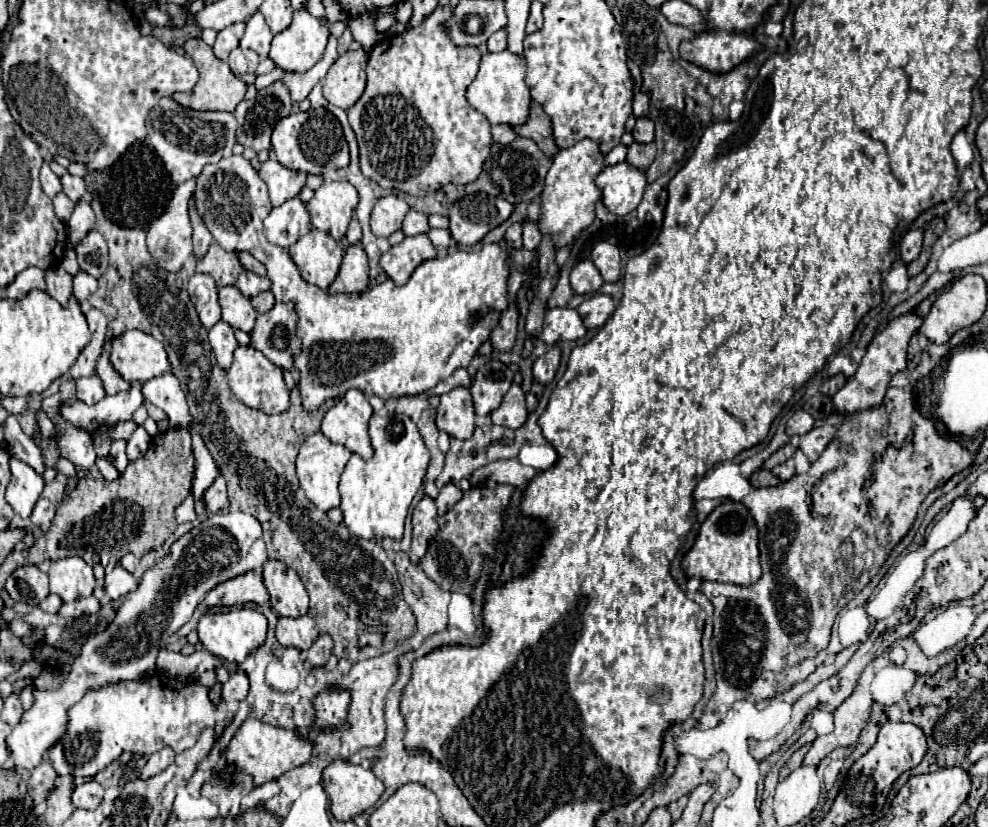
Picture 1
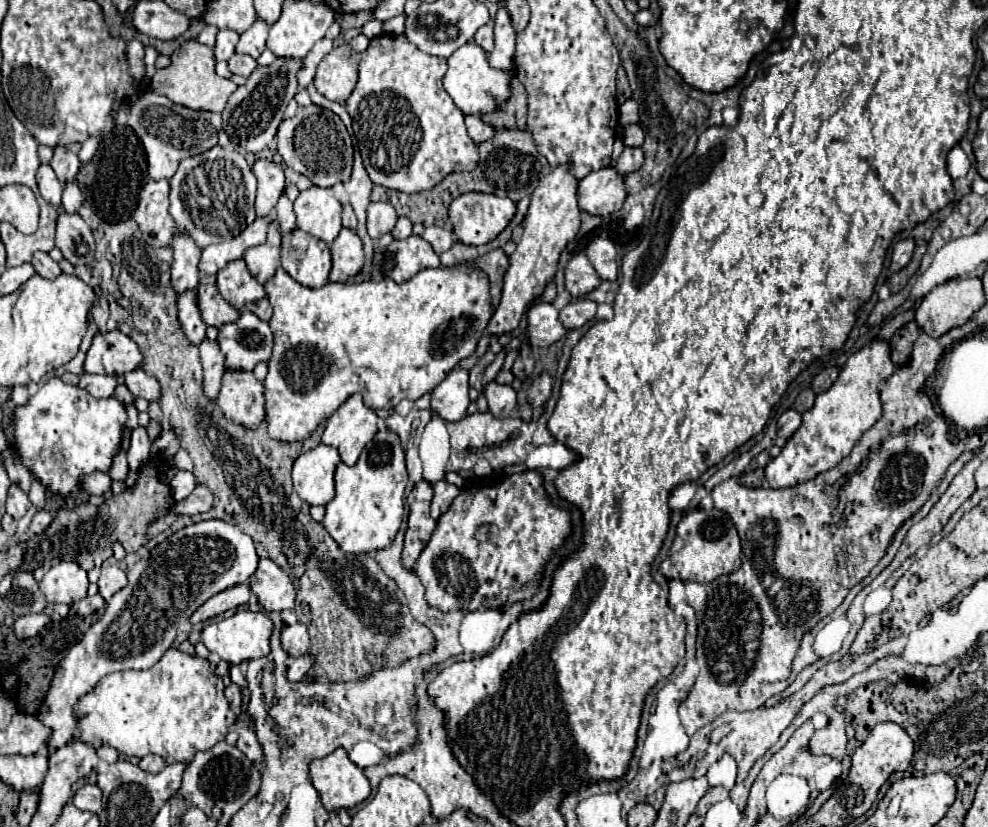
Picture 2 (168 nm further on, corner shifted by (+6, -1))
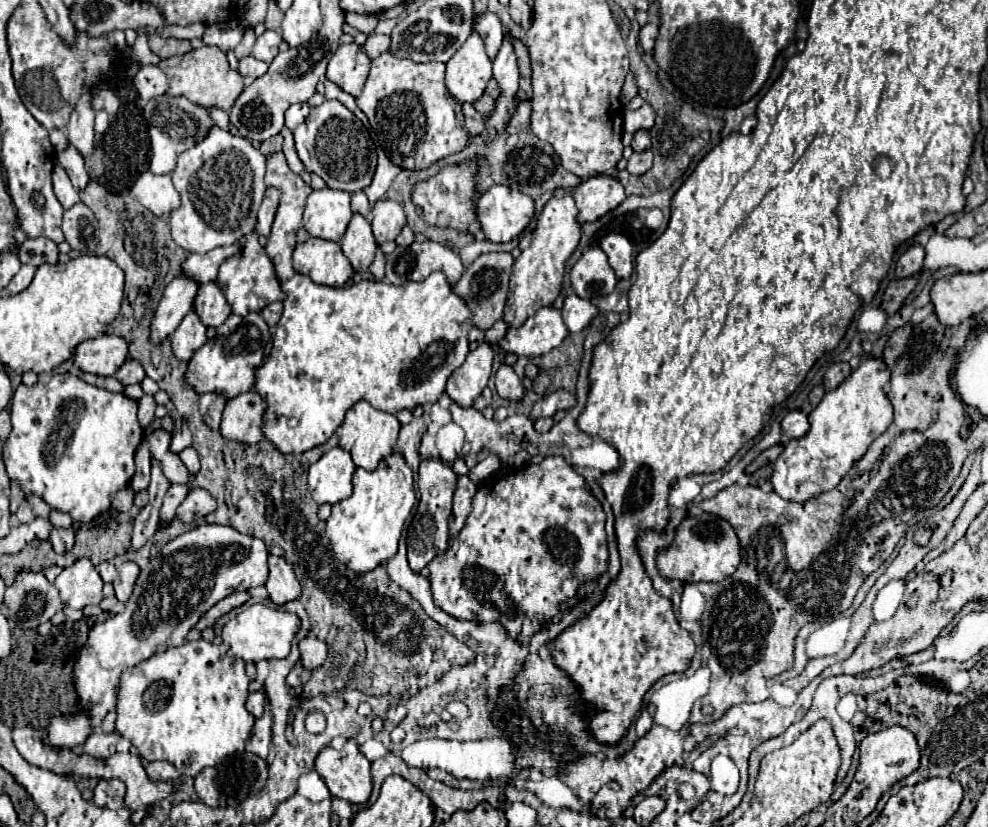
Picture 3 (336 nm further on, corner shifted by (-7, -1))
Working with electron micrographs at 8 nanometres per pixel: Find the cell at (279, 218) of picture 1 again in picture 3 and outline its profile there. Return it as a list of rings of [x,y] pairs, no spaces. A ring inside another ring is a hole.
[[[239,244],[225,246],[225,248],[215,248],[205,254],[189,254],[187,260],[181,264],[181,274],[187,278],[193,278],[195,282],[213,282],[217,278],[217,268],[219,264],[229,258],[239,254]]]

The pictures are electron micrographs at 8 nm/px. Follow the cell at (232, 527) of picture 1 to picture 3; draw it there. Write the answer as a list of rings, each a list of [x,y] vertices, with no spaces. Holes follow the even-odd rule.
[[[203,524],[197,526],[171,542],[167,542],[157,558],[153,558],[147,568],[141,570],[133,596],[127,602],[127,608],[119,616],[111,616],[101,624],[95,624],[89,632],[87,644],[79,652],[79,658],[75,662],[73,678],[75,678],[75,690],[79,700],[79,708],[93,718],[93,728],[101,724],[105,714],[115,708],[117,704],[117,688],[119,688],[119,676],[127,666],[135,666],[147,658],[151,658],[159,650],[167,650],[171,646],[181,646],[185,642],[187,632],[199,622],[199,618],[215,606],[219,600],[231,596],[233,592],[251,590],[255,586],[261,586],[267,582],[269,568],[267,568],[267,548],[265,542],[253,536],[245,536],[237,532],[231,526],[219,526],[219,524]]]

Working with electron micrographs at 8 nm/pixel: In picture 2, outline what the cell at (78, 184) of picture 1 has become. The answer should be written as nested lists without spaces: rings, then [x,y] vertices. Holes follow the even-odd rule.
[[[58,146],[58,148],[54,150],[54,158],[52,158],[50,166],[52,166],[52,170],[56,172],[58,180],[62,182],[62,186],[64,186],[64,184],[76,180],[76,174],[78,174],[78,168],[80,168],[80,162],[78,162],[78,156],[72,154],[68,148]]]

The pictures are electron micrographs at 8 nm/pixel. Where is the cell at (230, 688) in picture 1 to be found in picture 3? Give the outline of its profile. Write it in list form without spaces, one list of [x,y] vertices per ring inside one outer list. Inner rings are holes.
[[[251,692],[249,700],[247,700],[247,710],[249,710],[255,718],[263,716],[263,712],[265,712],[265,694],[263,694],[263,692]]]

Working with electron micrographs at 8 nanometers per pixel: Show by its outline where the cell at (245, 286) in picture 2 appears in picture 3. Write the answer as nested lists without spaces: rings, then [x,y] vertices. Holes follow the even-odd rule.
[[[249,232],[247,236],[241,236],[237,242],[241,246],[241,252],[237,256],[227,258],[219,266],[219,276],[217,276],[217,286],[221,288],[223,296],[227,298],[231,312],[245,316],[249,312],[261,312],[267,304],[271,304],[275,300],[285,300],[281,282],[277,280],[277,274],[273,268],[273,262],[267,256],[265,248],[259,244],[257,234]]]

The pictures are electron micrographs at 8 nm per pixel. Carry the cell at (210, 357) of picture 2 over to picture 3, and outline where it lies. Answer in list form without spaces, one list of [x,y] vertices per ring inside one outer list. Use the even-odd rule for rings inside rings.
[[[203,394],[199,398],[199,412],[203,416],[203,422],[211,430],[217,430],[219,428],[223,408],[225,408],[225,398],[219,396],[219,394]]]

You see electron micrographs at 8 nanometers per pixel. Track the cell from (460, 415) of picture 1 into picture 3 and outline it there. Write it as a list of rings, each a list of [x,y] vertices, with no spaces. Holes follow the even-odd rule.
[[[481,342],[467,354],[467,360],[457,370],[453,370],[453,374],[447,380],[447,394],[453,402],[457,402],[463,408],[469,408],[473,404],[473,400],[487,386],[493,356],[495,352],[491,344]]]

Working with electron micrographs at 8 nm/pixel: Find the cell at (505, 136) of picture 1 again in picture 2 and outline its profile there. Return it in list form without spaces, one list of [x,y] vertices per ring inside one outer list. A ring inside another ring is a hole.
[[[466,116],[466,128],[468,128],[468,136],[476,144],[482,144],[490,140],[490,136],[494,136],[494,128],[490,128],[490,124],[482,122],[482,118],[478,116]]]

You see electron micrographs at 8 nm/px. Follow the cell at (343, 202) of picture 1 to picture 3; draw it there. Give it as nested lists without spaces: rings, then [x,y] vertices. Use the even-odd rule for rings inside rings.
[[[313,190],[303,210],[303,226],[311,236],[339,242],[351,220],[349,194],[341,190]]]

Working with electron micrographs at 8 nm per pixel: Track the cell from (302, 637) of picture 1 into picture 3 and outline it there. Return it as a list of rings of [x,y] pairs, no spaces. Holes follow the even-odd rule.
[[[309,634],[307,638],[303,638],[299,642],[299,650],[301,650],[301,664],[307,670],[315,670],[315,668],[323,666],[325,658],[327,658],[327,646],[313,634]]]

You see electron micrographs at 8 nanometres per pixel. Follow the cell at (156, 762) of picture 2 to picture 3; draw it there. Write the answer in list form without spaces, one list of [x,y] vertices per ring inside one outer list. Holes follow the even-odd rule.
[[[151,762],[145,766],[145,772],[153,782],[173,782],[175,778],[179,778],[179,772],[169,762]]]

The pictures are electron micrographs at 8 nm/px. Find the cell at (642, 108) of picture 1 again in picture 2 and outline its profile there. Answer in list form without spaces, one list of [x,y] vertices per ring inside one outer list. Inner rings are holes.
[[[626,100],[626,102],[620,106],[618,112],[620,112],[618,122],[620,122],[622,128],[638,122],[638,104],[636,104],[636,100]]]

